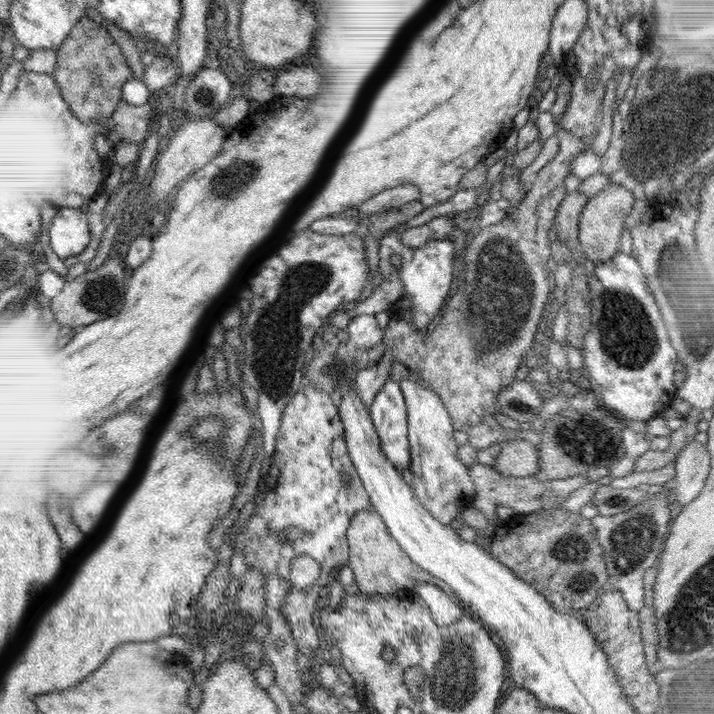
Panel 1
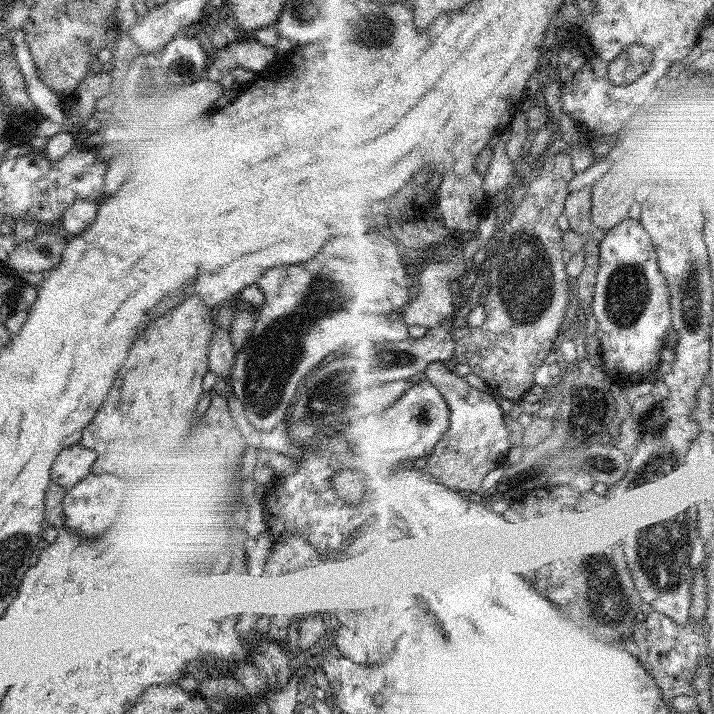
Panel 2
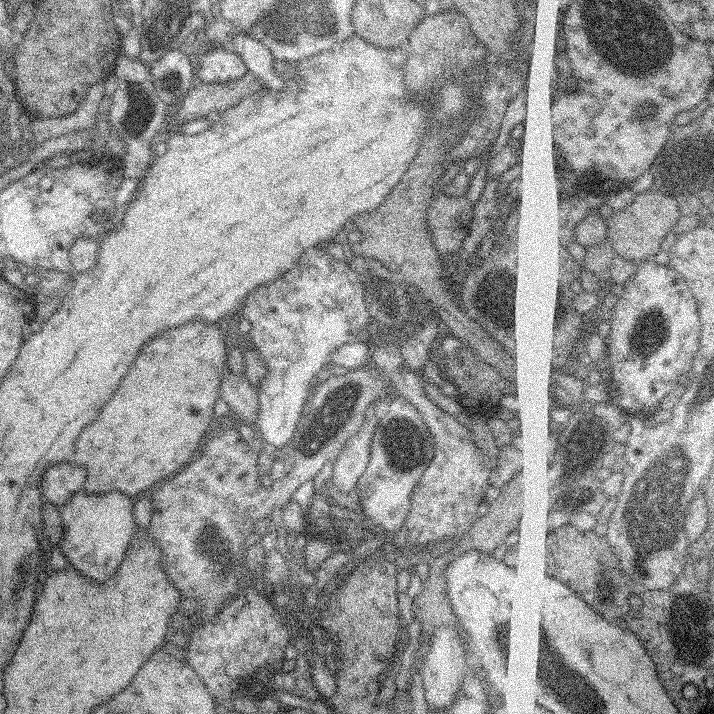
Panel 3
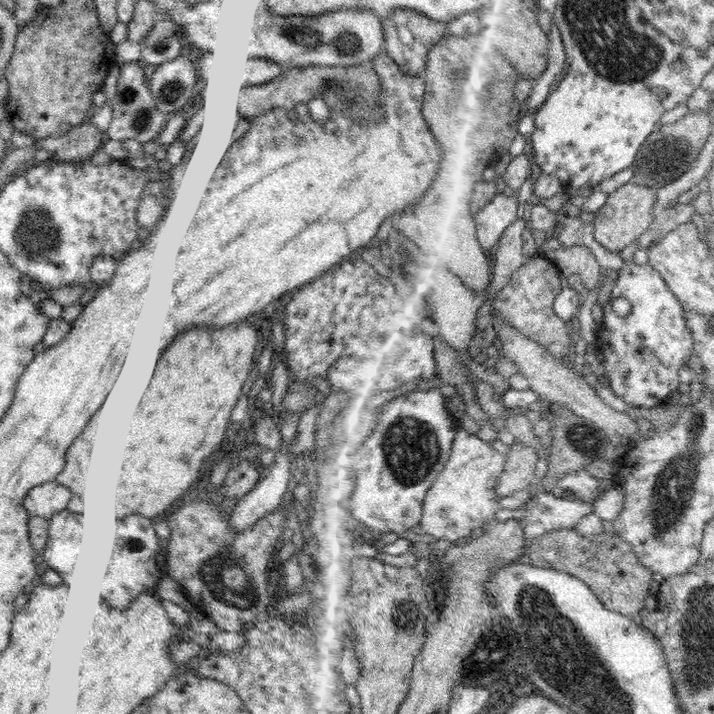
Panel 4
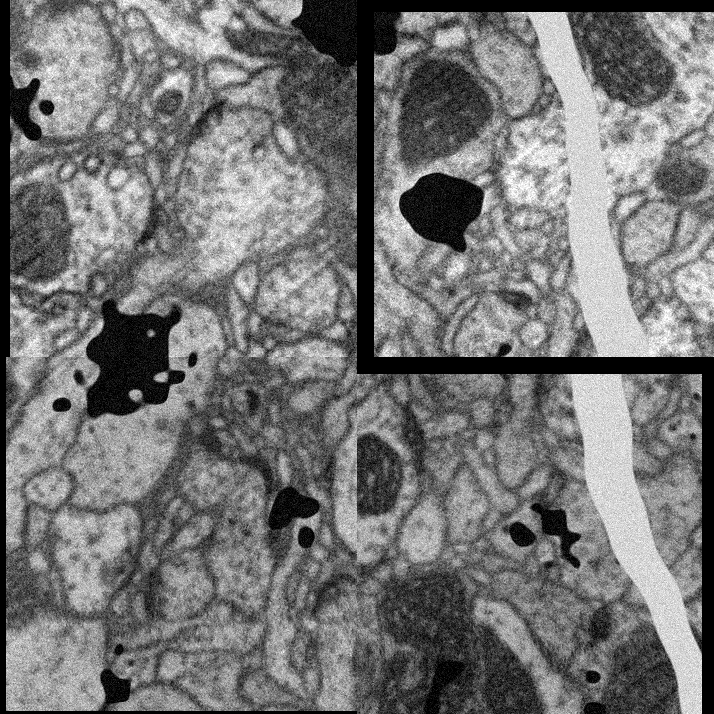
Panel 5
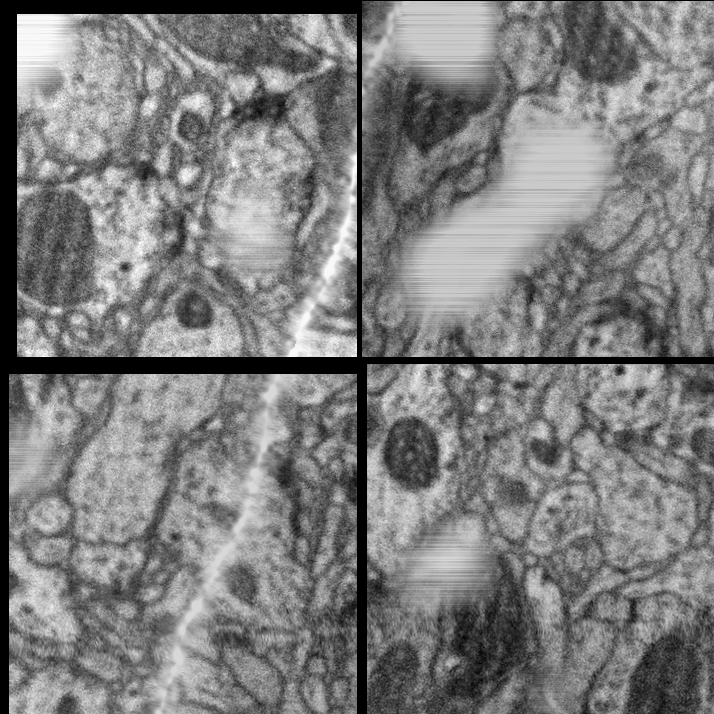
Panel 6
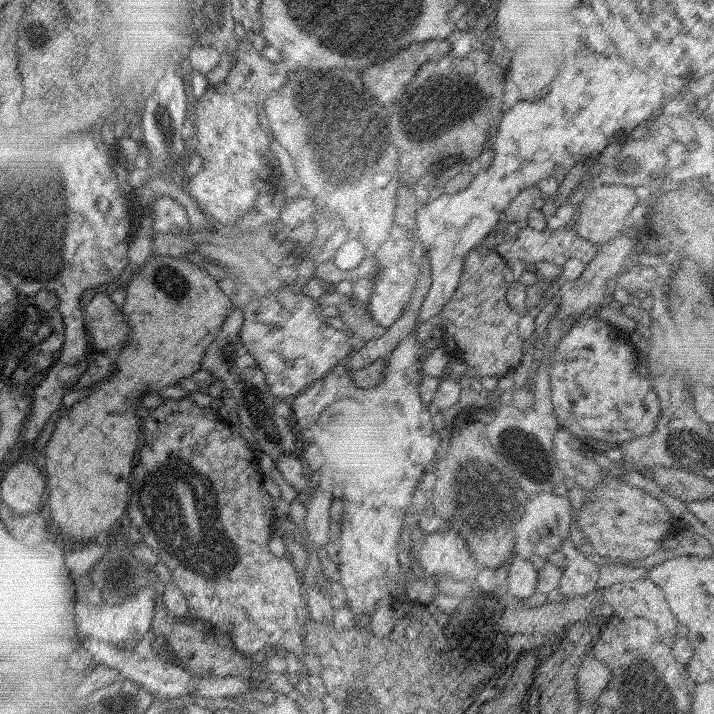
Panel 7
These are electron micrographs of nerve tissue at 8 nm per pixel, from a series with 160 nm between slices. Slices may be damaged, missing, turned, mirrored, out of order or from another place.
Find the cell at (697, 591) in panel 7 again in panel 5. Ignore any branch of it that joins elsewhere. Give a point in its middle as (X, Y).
(686, 580)

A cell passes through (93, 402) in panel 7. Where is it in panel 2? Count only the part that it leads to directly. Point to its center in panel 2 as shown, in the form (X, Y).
(153, 408)

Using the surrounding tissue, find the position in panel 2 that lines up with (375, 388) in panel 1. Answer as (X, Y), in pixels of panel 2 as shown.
(414, 389)

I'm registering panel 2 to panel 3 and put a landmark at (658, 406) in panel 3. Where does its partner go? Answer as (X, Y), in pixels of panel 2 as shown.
(644, 376)

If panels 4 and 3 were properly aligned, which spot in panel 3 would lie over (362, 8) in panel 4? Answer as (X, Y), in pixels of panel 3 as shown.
(332, 2)

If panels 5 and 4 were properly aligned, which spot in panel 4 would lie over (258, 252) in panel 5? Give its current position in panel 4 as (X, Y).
(308, 251)

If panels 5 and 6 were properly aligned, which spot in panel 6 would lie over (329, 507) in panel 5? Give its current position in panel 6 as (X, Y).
(349, 515)

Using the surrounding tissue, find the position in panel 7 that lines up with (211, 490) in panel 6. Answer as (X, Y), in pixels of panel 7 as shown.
(188, 457)

